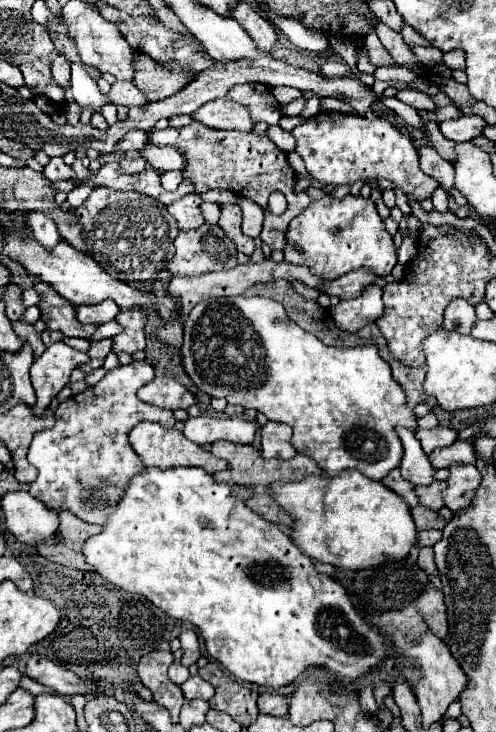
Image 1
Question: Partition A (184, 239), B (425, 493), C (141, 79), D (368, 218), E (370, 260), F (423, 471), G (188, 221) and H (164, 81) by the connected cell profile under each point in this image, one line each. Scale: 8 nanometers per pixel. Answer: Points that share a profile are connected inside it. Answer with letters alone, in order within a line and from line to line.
A
B
C H
D E
F
G

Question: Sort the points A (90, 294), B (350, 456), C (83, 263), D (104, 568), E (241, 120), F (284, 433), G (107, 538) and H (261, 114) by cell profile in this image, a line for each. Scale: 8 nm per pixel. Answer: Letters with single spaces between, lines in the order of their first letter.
A C
B
D G
E
F
H

